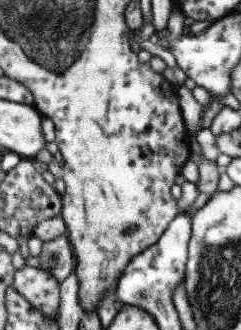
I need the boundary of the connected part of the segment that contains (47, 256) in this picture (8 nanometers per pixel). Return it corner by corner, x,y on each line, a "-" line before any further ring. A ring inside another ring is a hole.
67,233
54,240
43,242
40,253
40,268
49,270
59,283
73,272
75,256

